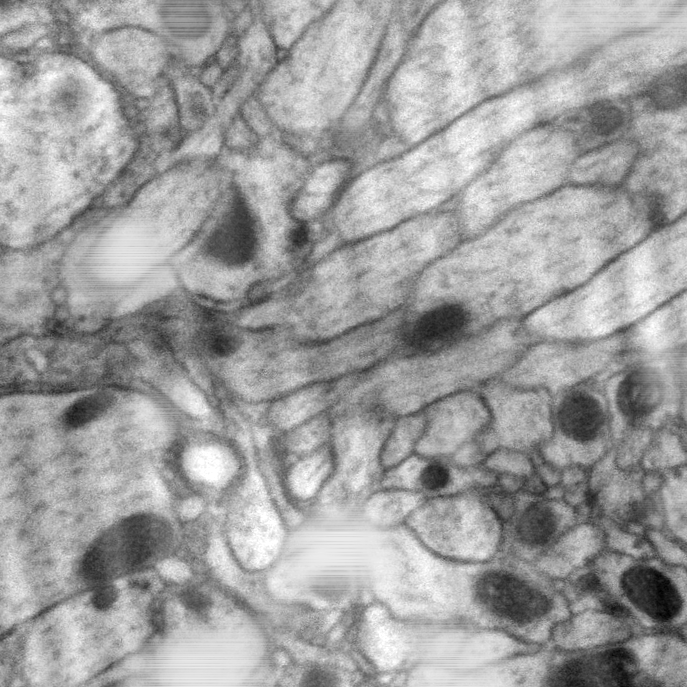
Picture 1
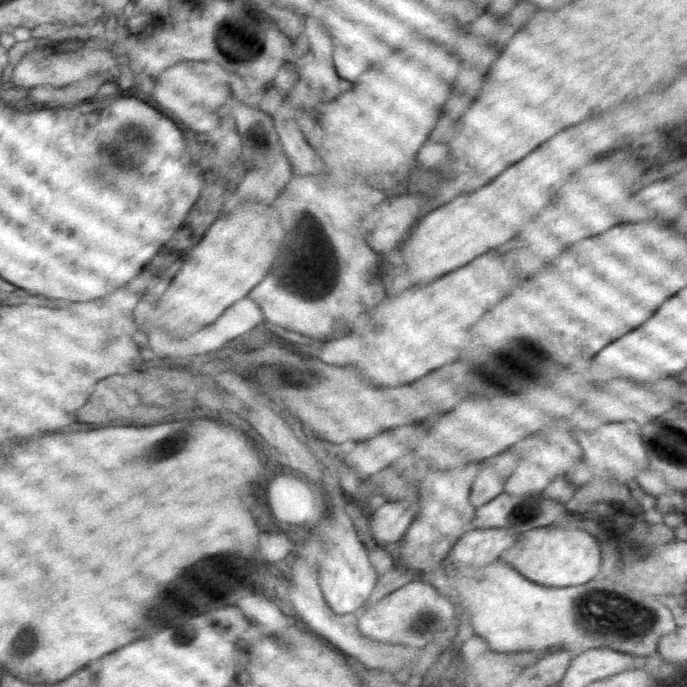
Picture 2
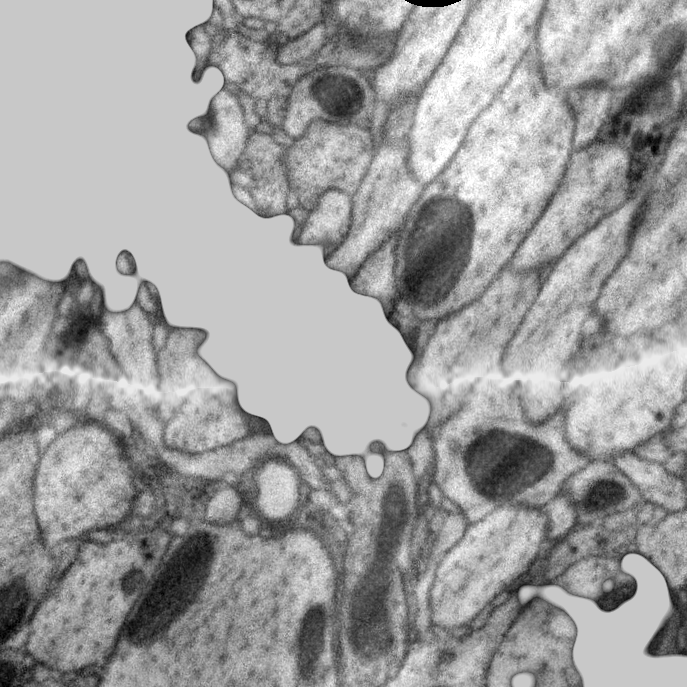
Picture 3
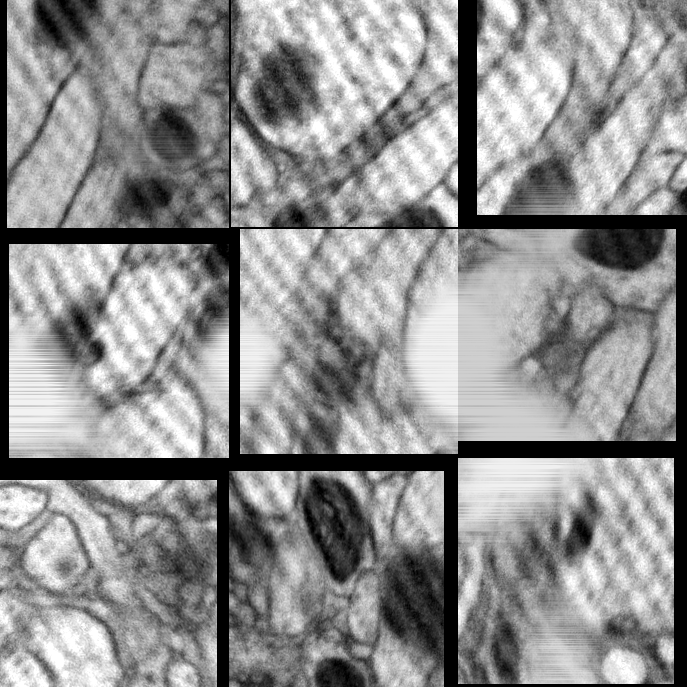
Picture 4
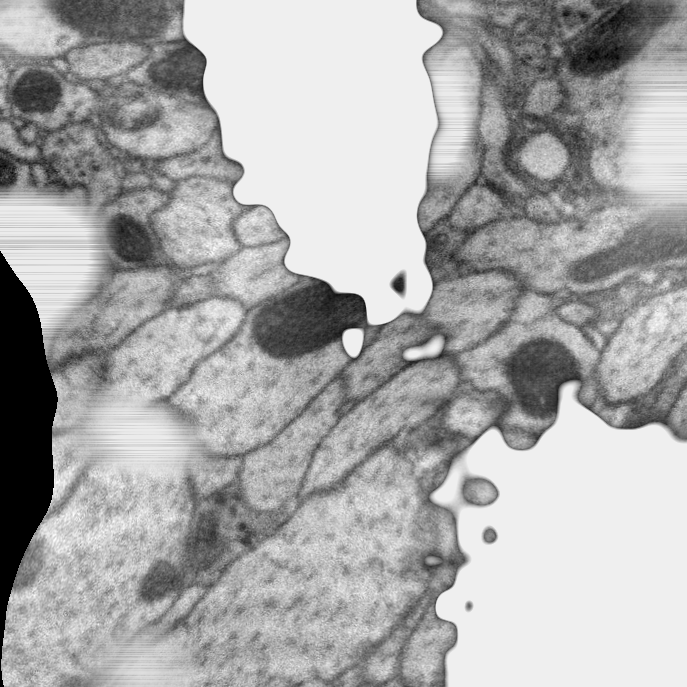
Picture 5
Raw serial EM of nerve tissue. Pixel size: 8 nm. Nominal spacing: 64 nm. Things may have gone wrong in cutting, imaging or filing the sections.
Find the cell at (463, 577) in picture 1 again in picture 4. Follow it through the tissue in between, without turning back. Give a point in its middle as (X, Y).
(333, 518)

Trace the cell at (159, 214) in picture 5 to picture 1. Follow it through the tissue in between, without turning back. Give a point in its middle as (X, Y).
(521, 416)

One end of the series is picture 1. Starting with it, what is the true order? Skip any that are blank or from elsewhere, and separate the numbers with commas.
1, 2, 4, 3, 5

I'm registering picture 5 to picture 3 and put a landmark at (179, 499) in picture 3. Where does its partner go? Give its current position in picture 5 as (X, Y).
(523, 56)

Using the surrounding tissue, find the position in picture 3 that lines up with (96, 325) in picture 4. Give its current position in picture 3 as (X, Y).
(133, 608)

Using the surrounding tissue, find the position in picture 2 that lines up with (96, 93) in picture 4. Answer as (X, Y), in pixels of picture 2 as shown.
(612, 384)

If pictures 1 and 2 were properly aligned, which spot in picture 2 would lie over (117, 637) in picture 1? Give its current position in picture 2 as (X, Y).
(201, 676)

